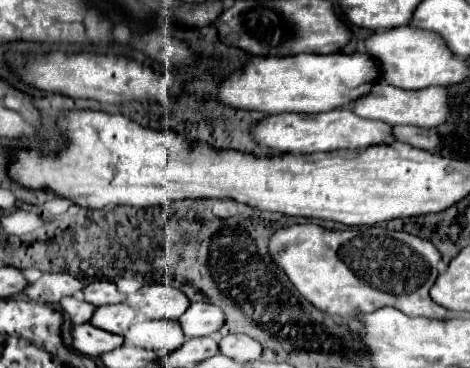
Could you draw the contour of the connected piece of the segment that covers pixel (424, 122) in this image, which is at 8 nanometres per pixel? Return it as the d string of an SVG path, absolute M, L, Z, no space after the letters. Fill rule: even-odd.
M376 82L364 98L358 98L348 108L360 118L382 120L390 126L410 124L410 126L420 126L420 128L434 128L434 126L442 124L448 114L446 92L442 86L430 86L426 90L402 90L402 88L390 86L386 82Z

